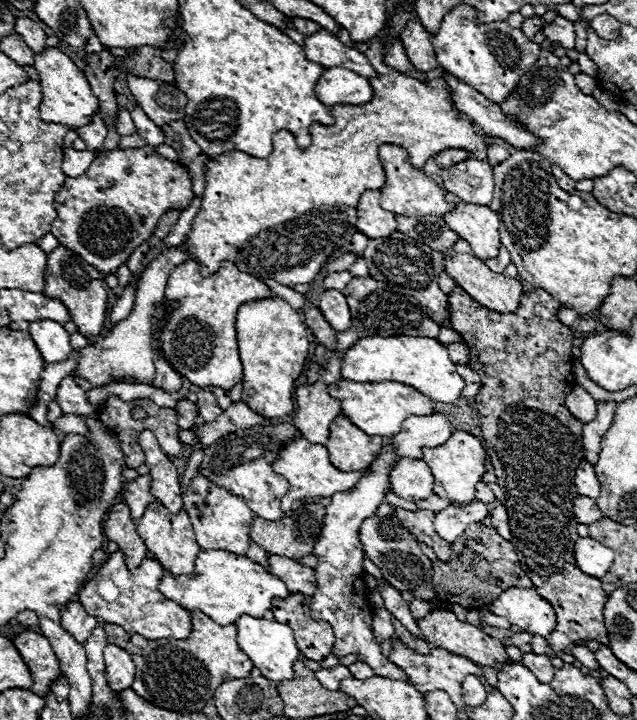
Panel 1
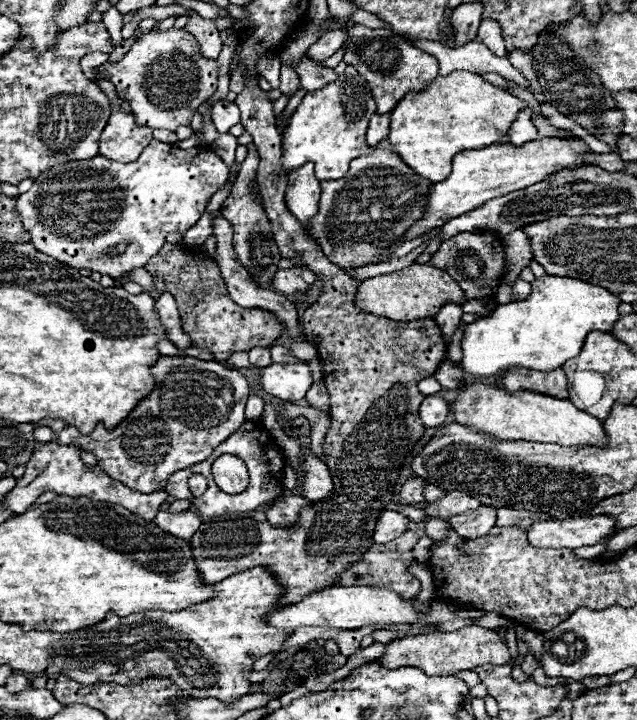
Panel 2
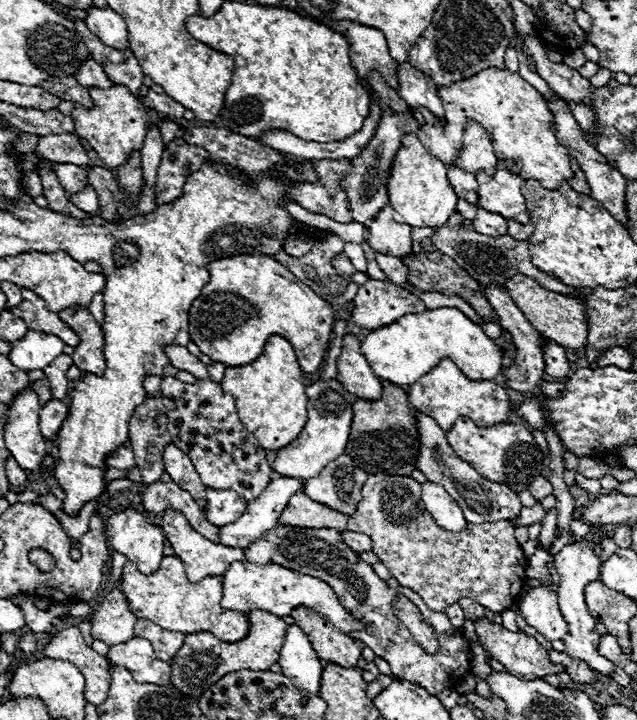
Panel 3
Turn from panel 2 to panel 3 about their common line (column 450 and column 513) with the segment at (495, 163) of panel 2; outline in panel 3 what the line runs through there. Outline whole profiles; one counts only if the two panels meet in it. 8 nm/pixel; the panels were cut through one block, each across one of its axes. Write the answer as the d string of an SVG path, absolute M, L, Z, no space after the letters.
M498 162L496 174L488 176L486 172L476 172L478 180L478 208L488 212L496 212L506 220L518 220L520 224L530 222L530 214L526 210L526 198L520 190L522 178L506 168L506 162Z

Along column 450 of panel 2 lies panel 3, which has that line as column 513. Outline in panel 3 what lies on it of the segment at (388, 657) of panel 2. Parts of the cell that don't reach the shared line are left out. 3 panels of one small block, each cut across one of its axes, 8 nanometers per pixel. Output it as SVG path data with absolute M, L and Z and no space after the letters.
M486 618L476 620L476 634L478 640L490 650L490 654L494 656L494 660L498 660L500 664L506 666L508 672L512 672L512 676L520 676L522 680L534 680L534 678L544 678L548 674L560 674L564 672L564 666L560 664L552 664L548 658L548 650L536 642L536 638L524 634L524 632L510 632L500 624L494 624Z

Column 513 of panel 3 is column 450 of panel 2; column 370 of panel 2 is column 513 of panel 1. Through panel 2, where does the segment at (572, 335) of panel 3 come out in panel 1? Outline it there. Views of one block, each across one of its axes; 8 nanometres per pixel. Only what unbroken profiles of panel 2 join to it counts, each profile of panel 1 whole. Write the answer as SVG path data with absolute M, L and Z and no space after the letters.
M466 240L456 242L452 252L444 260L444 270L454 278L454 282L462 290L466 290L476 302L480 302L488 310L494 310L494 312L500 312L500 314L512 314L512 312L518 310L520 298L524 294L522 282L518 278L506 278L504 274L496 274L496 272L488 270L488 266L480 258L474 256L472 246Z

